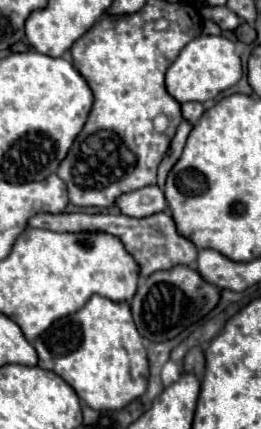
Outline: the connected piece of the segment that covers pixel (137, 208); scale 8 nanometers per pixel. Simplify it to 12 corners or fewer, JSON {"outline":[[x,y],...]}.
{"outline":[[157,185],[119,197],[127,217],[167,211],[167,199]]}

